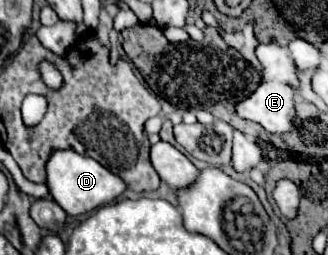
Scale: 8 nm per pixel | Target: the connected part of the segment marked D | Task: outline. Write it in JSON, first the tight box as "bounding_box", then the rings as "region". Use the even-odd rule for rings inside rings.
{"bounding_box":[45,148,127,216],"region":[[[59,148],[53,150],[49,154],[45,170],[47,170],[47,182],[45,184],[49,188],[51,198],[69,216],[81,216],[81,214],[87,214],[87,212],[99,208],[99,206],[105,206],[127,190],[127,186],[121,178],[111,174],[107,168],[103,168],[91,156],[83,156],[75,150],[59,150]]]}

